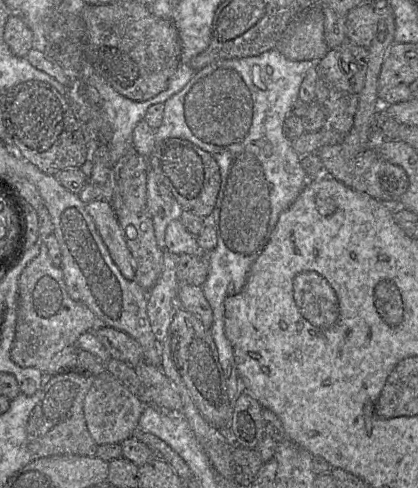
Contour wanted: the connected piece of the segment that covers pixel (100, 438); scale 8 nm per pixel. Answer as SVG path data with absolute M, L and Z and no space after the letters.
M107 370L95 376L95 381L87 392L83 413L87 429L97 445L121 443L132 436L147 404L132 394L123 383Z

